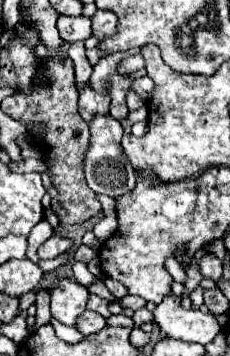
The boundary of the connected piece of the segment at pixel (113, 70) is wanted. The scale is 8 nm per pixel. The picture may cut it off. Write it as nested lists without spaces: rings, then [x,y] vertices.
[[[133,48],[127,51],[118,51],[114,55],[106,55],[98,61],[98,65],[93,68],[93,73],[89,83],[91,87],[112,97],[110,103],[110,115],[118,121],[124,121],[128,117],[128,107],[126,107],[126,95],[130,91],[128,85],[124,85],[124,77],[118,73],[120,63],[132,55],[141,52],[141,48]]]

